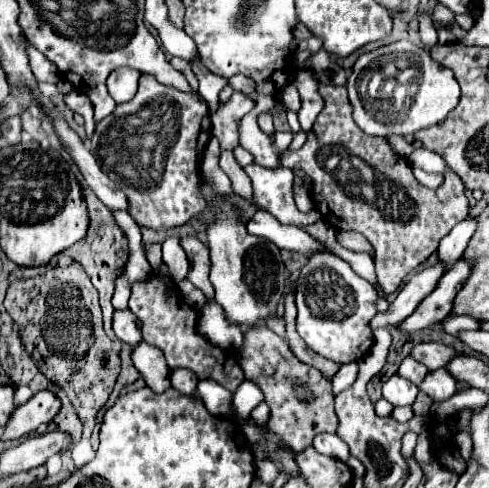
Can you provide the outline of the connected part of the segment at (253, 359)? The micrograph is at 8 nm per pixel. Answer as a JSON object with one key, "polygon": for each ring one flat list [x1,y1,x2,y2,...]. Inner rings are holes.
{"polygon":[[262,326,244,334,244,344,238,350,238,364,242,366,244,376,256,382,264,392,264,400,270,406,268,428,274,434,282,436,282,440,292,450,300,452,312,444,316,434,322,434,326,430,334,432,338,428,338,416,334,414,334,394,330,390,330,382,316,368,310,368,304,362,300,362,290,350,288,342,274,334,270,328],[266,366,274,370,272,376,264,376],[296,388,310,388,314,400,302,402]]}

